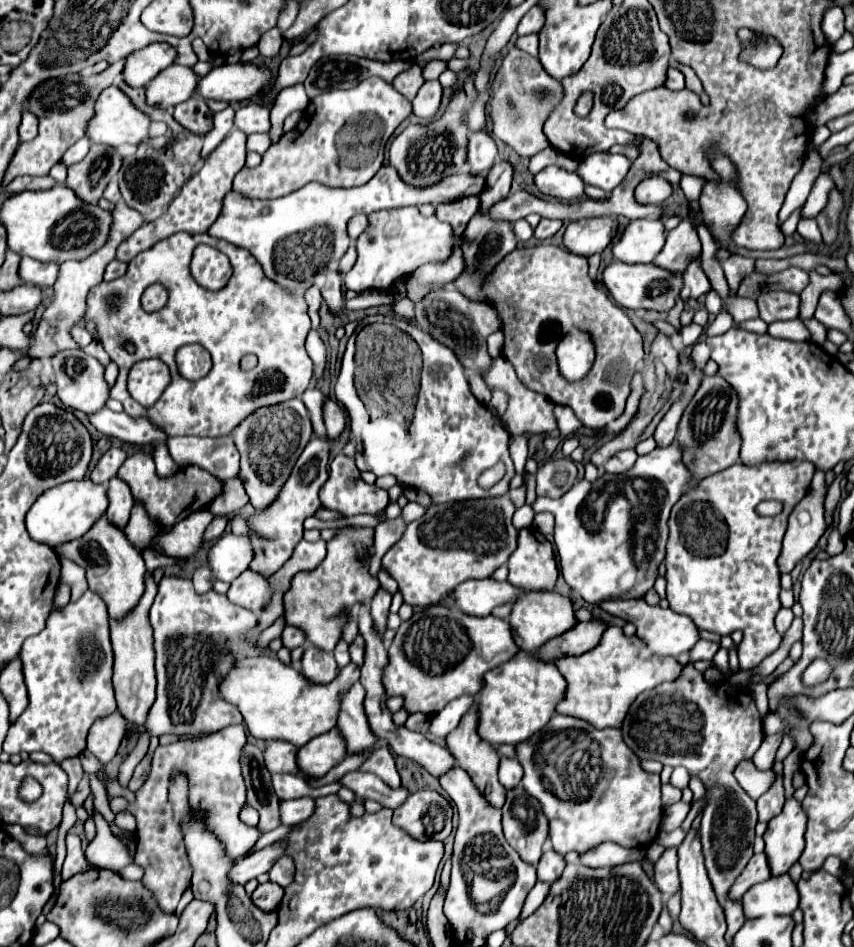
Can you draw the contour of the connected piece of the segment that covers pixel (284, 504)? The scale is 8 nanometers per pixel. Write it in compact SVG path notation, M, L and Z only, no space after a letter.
M312 438L304 448L304 452L300 454L296 466L292 468L292 474L284 484L282 492L278 494L276 502L268 510L254 512L248 518L250 528L256 532L250 536L250 542L256 552L250 564L252 570L262 574L274 574L292 556L296 544L302 540L302 522L308 516L314 516L314 512L322 506L318 500L318 490L328 478L328 458L330 458L330 442L326 438Z

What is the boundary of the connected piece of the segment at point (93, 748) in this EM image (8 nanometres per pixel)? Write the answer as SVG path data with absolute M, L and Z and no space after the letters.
M116 710L104 718L98 718L88 732L88 750L106 766L118 752L118 746L126 734L126 720Z

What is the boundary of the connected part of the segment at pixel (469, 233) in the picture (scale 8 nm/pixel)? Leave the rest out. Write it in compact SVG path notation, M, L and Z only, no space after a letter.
M478 212L468 222L462 236L464 236L464 244L462 244L464 270L462 270L460 278L456 278L456 282L452 282L452 286L472 302L488 302L488 294L484 294L484 282L486 282L488 274L492 274L496 264L502 262L512 250L518 248L518 242L512 232L512 224L510 222L496 222L488 214Z

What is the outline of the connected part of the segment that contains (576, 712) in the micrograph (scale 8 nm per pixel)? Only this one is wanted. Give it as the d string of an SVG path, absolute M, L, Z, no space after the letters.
M608 626L592 650L580 656L560 658L556 666L568 682L566 700L556 708L558 714L586 720L596 728L620 728L624 714L628 714L628 706L632 706L638 694L680 678L680 670L684 668L672 656L652 654L644 640L638 636L628 638L618 626Z

